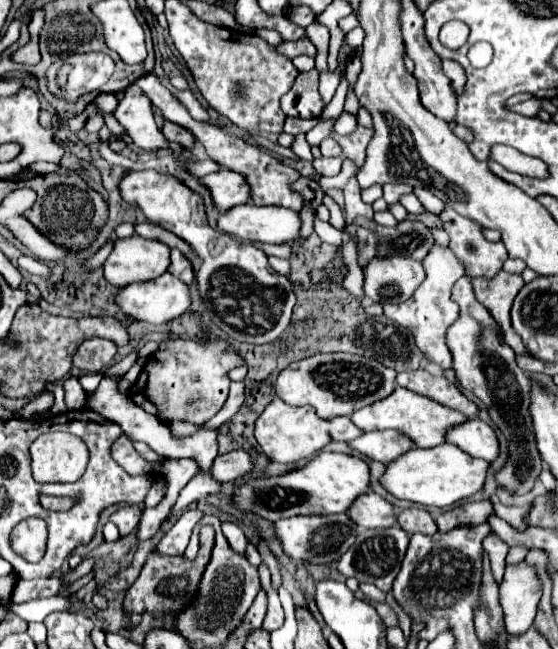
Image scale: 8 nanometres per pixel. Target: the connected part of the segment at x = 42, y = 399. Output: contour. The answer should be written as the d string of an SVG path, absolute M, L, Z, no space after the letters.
M38 394L34 396L20 412L16 412L14 416L20 418L20 420L28 420L30 416L36 416L36 414L44 414L52 408L54 404L54 394Z

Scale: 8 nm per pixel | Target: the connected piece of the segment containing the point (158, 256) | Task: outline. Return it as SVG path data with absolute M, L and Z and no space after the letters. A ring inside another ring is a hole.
M116 238L110 256L104 262L104 278L114 286L154 280L168 270L170 248L162 242L142 238Z

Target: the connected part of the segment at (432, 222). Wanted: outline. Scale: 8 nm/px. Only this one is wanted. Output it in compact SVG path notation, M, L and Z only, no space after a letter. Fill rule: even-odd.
M422 213L419 215L408 214L408 218L406 218L406 220L421 221L422 223L426 224L426 226L428 227L443 229L443 225L440 220L440 217L438 215L431 213Z

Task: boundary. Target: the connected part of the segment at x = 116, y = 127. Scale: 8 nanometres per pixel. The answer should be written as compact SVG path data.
M99 110L96 114L99 114L104 118L105 124L110 129L112 134L127 134L126 130L119 124L112 114L104 113L101 110Z

